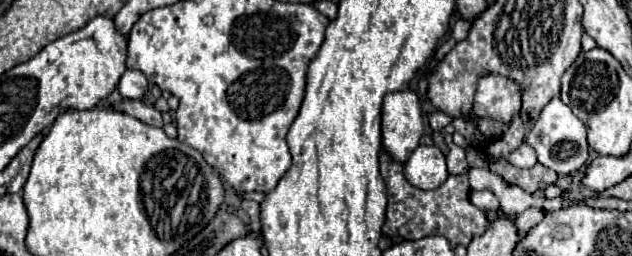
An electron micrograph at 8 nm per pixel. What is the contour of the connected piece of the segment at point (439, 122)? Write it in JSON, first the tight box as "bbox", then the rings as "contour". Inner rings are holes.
{"bbox":[429,111,452,131],"contour":[[[436,111],[432,113],[429,117],[429,125],[432,130],[440,131],[449,123],[452,122],[452,119],[445,113],[441,111]]]}

